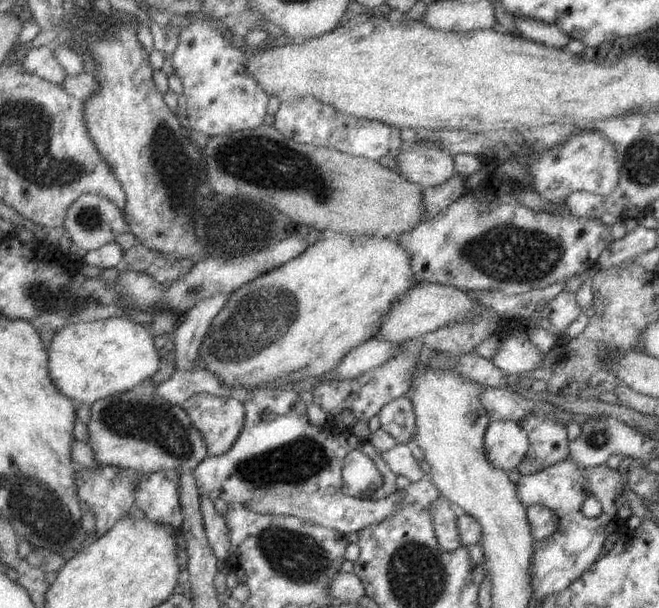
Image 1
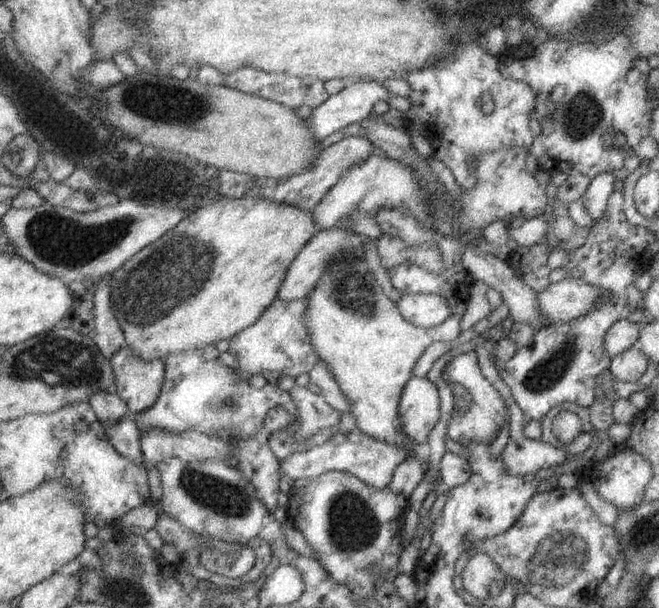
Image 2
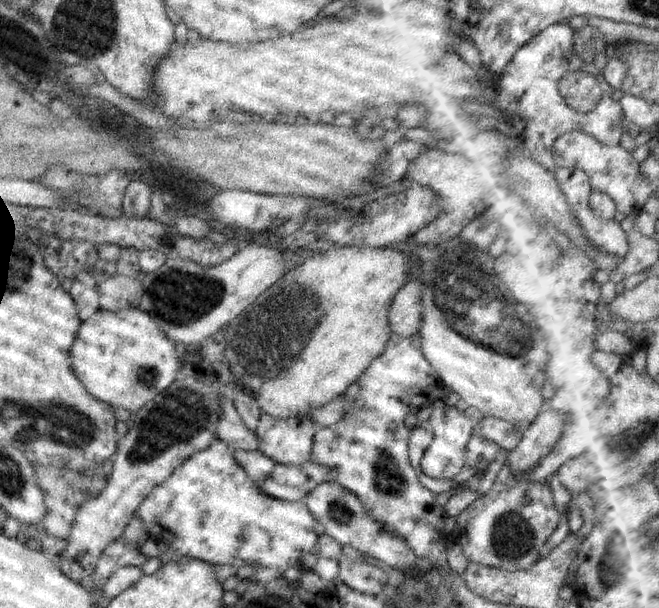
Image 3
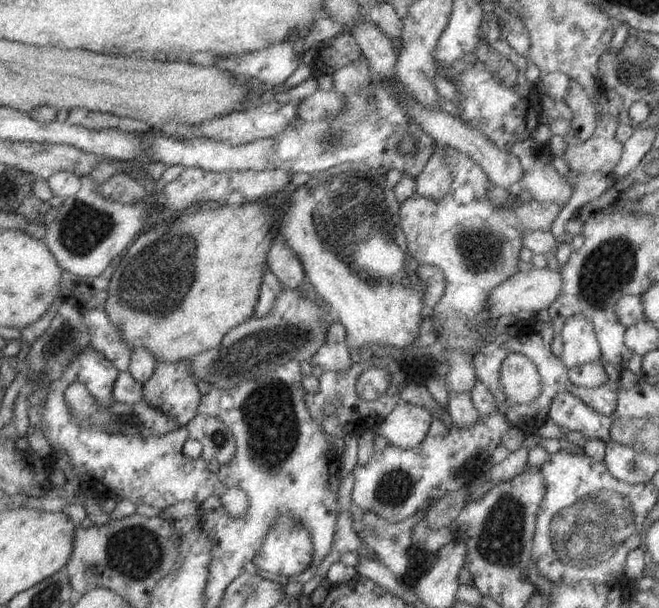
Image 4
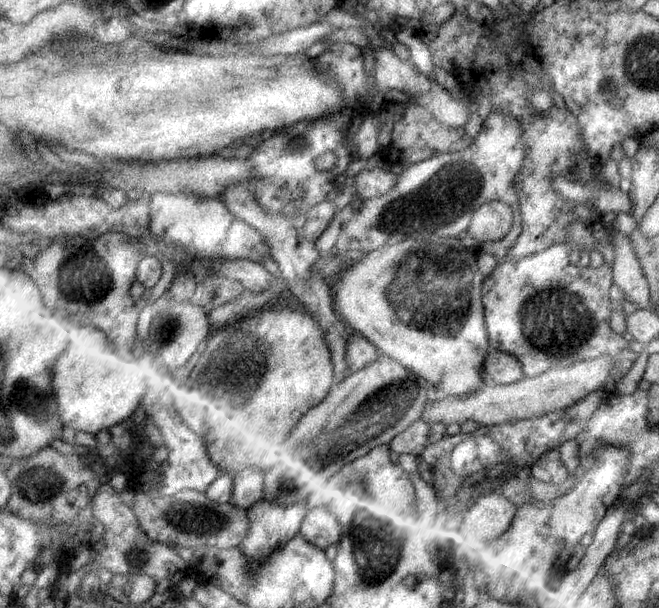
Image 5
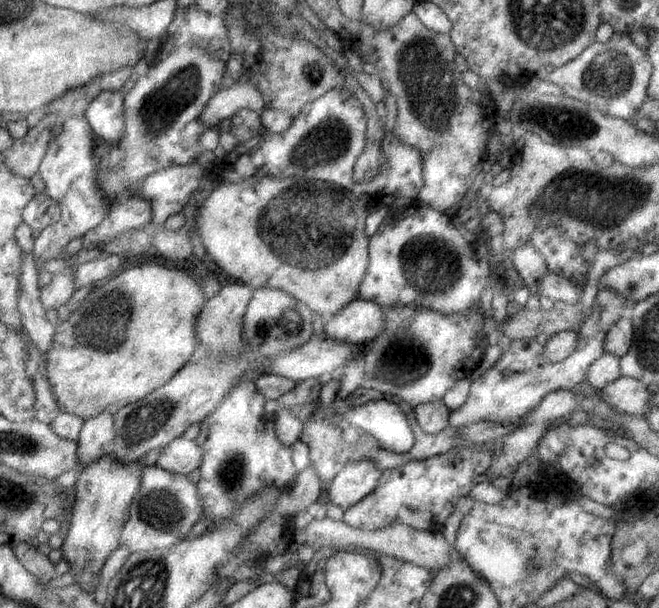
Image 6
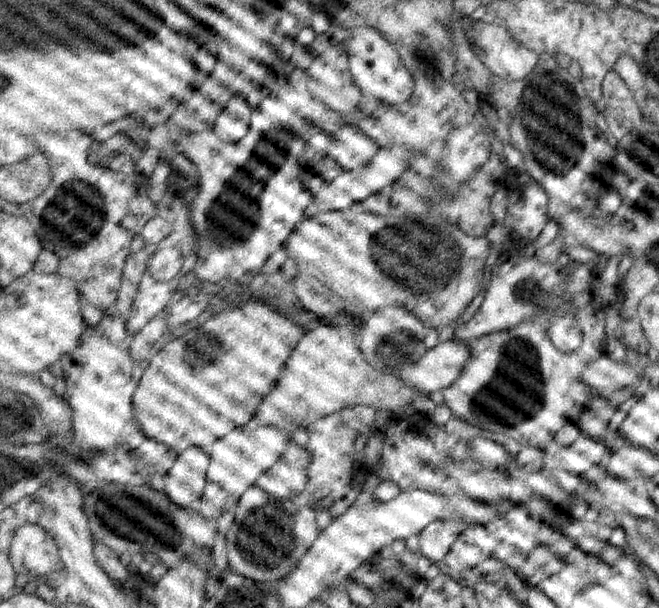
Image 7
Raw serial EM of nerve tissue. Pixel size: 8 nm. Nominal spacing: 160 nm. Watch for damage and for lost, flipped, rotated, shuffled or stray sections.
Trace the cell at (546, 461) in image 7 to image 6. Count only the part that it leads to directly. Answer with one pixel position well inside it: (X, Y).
(512, 387)

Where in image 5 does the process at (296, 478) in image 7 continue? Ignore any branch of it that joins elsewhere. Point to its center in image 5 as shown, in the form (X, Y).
(318, 527)

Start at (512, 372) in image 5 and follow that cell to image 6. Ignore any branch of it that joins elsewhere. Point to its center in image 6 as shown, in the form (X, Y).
(358, 322)

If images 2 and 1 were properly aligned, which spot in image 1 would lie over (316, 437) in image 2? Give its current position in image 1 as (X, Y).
(394, 486)

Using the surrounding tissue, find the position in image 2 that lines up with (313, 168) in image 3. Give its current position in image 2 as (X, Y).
(203, 128)

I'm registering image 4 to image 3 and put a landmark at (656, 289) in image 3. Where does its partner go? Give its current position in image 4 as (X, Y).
(559, 274)

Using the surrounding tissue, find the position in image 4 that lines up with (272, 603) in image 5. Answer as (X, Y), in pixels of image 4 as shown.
(162, 502)

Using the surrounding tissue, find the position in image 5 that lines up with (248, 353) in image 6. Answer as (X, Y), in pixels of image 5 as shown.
(367, 404)

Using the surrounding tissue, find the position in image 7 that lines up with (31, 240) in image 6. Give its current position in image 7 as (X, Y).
(145, 259)

